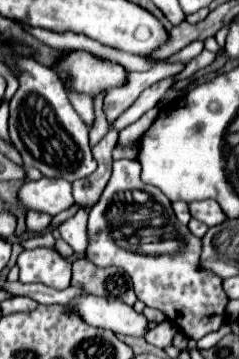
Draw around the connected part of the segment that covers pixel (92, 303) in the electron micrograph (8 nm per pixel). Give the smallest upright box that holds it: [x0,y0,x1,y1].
[69,296,149,338]

